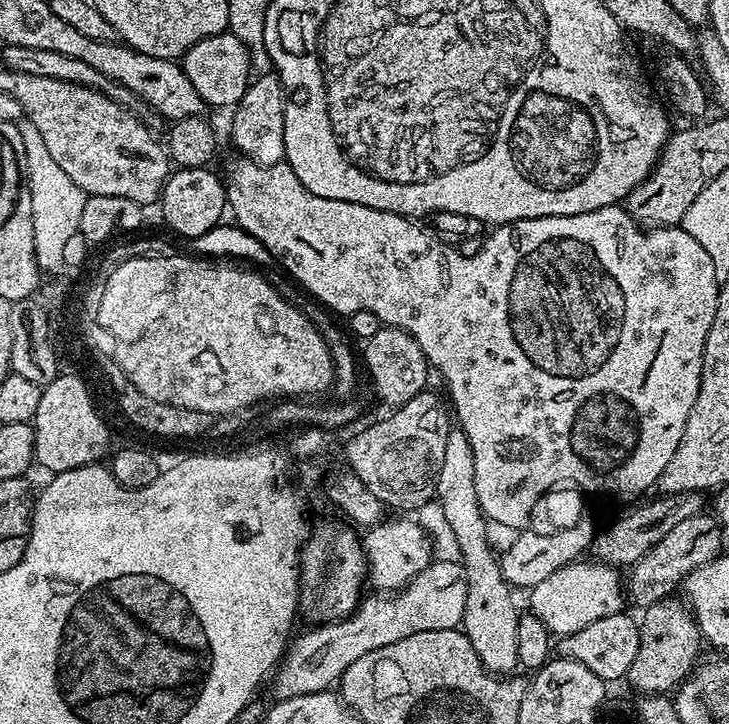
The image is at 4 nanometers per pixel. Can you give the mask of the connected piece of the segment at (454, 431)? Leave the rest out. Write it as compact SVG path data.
M459 426L449 427L446 458L438 474L434 500L450 525L450 530L454 530L454 538L458 538L460 563L463 564L466 574L468 589L462 630L466 638L470 638L470 646L474 646L474 652L478 654L484 669L493 674L512 674L520 664L518 626L521 613L516 612L516 600L512 597L514 589L502 574L497 553L488 541L488 520L478 502L475 473L470 442Z

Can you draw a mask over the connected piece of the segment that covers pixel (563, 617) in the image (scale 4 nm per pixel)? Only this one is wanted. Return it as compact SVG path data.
M577 562L562 566L562 570L554 570L550 578L538 582L530 590L532 596L531 615L539 618L553 637L569 636L582 630L590 622L598 622L598 618L606 618L610 614L624 612L626 604L626 584L621 573L610 564Z

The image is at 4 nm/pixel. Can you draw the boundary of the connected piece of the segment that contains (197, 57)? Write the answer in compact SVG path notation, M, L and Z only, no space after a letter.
M229 31L210 38L202 38L202 42L194 42L194 46L190 46L190 50L186 50L182 57L182 67L186 78L190 78L190 86L198 90L198 94L209 109L235 108L253 79L252 64L254 57L248 52L248 47Z

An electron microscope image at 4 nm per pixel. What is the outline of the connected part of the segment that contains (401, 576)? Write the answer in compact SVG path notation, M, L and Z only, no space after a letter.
M385 518L380 523L363 533L364 562L366 565L366 580L384 594L391 594L412 581L422 570L432 563L432 542L428 533L418 527L415 519L391 520Z

